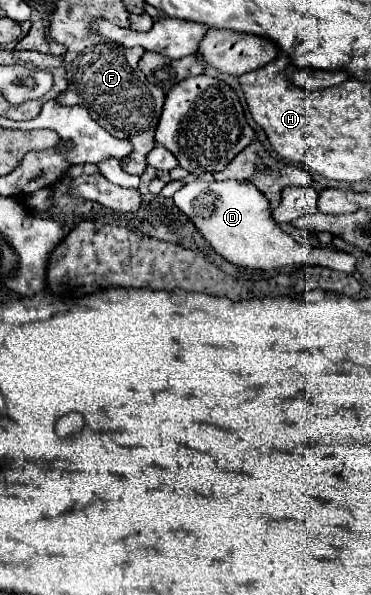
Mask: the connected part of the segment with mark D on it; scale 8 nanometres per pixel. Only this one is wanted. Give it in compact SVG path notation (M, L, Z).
M193 180L173 194L173 202L203 232L215 252L237 266L271 270L289 264L319 264L345 274L351 274L355 270L353 254L331 248L303 248L289 234L285 234L271 218L267 198L249 180Z

